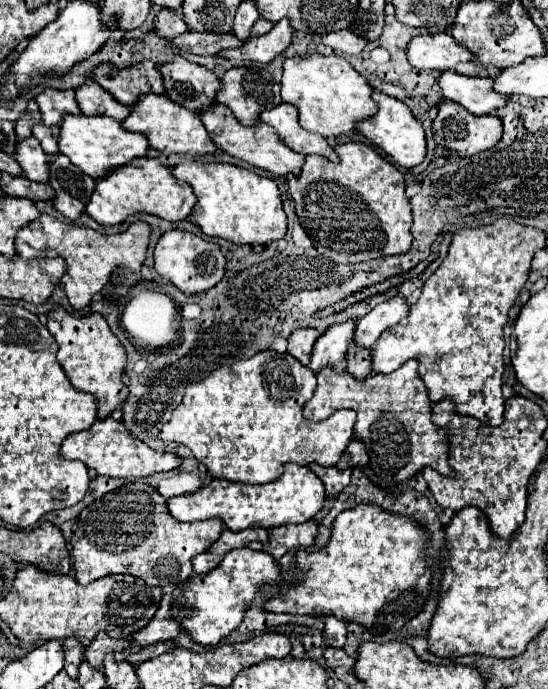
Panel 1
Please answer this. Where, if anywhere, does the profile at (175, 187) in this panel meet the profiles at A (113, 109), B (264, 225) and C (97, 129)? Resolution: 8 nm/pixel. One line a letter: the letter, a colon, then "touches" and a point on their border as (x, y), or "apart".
A: apart
B: touches (186, 186)
C: touches (121, 165)

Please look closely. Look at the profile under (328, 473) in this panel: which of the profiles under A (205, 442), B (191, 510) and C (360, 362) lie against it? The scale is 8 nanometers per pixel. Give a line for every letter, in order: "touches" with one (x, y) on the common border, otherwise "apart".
A: touches (321, 465)
B: touches (318, 478)
C: apart

